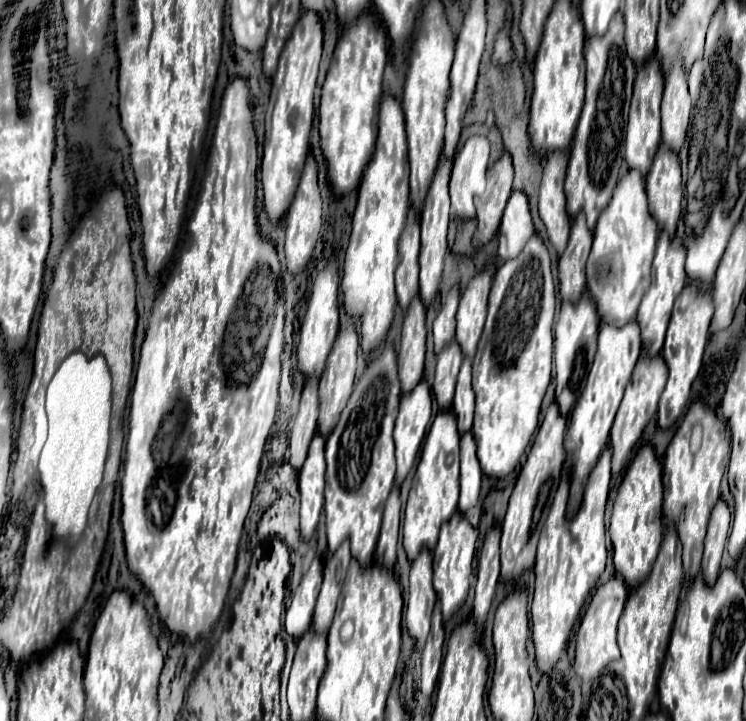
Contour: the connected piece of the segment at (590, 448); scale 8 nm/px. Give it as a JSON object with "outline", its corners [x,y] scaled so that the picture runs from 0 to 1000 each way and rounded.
{"outline":[[[849,445],[843,454],[827,454],[819,448],[806,448],[800,470],[800,492],[798,503],[790,515],[784,542],[771,559],[771,567],[765,573],[765,587],[757,603],[757,650],[763,656],[763,670],[765,670],[765,689],[763,689],[763,703],[760,703],[760,717],[771,717],[779,692],[782,692],[782,678],[790,664],[790,656],[800,645],[806,626],[816,614],[816,598],[824,581],[824,573],[830,567],[830,559],[835,553],[835,542],[840,531],[846,528],[846,517],[851,512],[851,503],[859,490],[859,467],[857,467],[857,451]]]}

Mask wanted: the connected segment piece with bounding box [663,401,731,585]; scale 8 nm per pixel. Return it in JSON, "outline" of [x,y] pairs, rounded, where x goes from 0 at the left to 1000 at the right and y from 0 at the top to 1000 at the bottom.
{"outline":[[[932,556],[918,576],[913,592],[908,595],[899,617],[894,620],[889,639],[889,673],[891,673],[891,698],[889,714],[897,725],[905,728],[910,748],[916,753],[916,786],[918,809],[926,811],[932,798],[940,789],[942,748],[948,739],[948,725],[958,698],[966,692],[966,664],[972,648],[977,645],[977,601],[972,584],[940,556]]]}

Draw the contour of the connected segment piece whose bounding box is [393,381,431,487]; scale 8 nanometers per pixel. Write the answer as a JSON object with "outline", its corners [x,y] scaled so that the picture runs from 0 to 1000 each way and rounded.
{"outline":[[[564,528],[548,548],[538,551],[532,592],[527,601],[532,620],[532,667],[538,675],[546,656],[556,645],[564,614],[572,601],[572,589],[578,584],[578,540],[572,528]]]}

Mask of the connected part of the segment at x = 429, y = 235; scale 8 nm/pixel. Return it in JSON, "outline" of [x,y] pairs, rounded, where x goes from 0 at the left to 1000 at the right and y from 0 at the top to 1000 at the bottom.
{"outline":[[[591,218],[591,226],[586,232],[586,243],[580,248],[580,259],[575,262],[567,298],[564,298],[564,354],[562,354],[562,368],[564,368],[564,415],[570,423],[575,423],[586,409],[588,409],[588,393],[594,381],[594,368],[597,368],[597,354],[602,348],[599,343],[599,315],[602,315],[602,243],[605,243],[605,226]]]}

